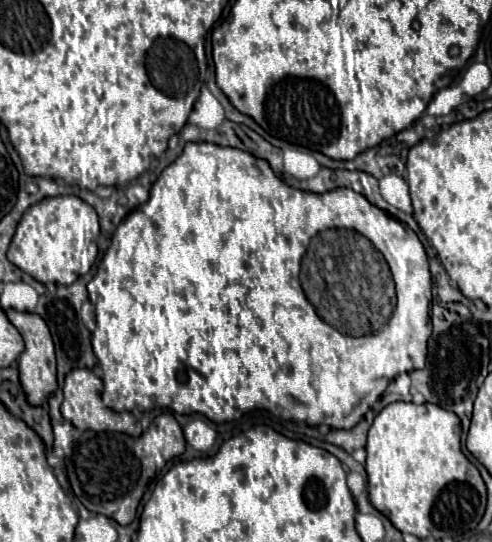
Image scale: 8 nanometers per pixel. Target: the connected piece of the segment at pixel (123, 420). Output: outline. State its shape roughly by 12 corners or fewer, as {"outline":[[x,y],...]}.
{"outline":[[91,369],[65,377],[63,417],[81,431],[143,431],[129,411],[101,401],[101,379]]}

